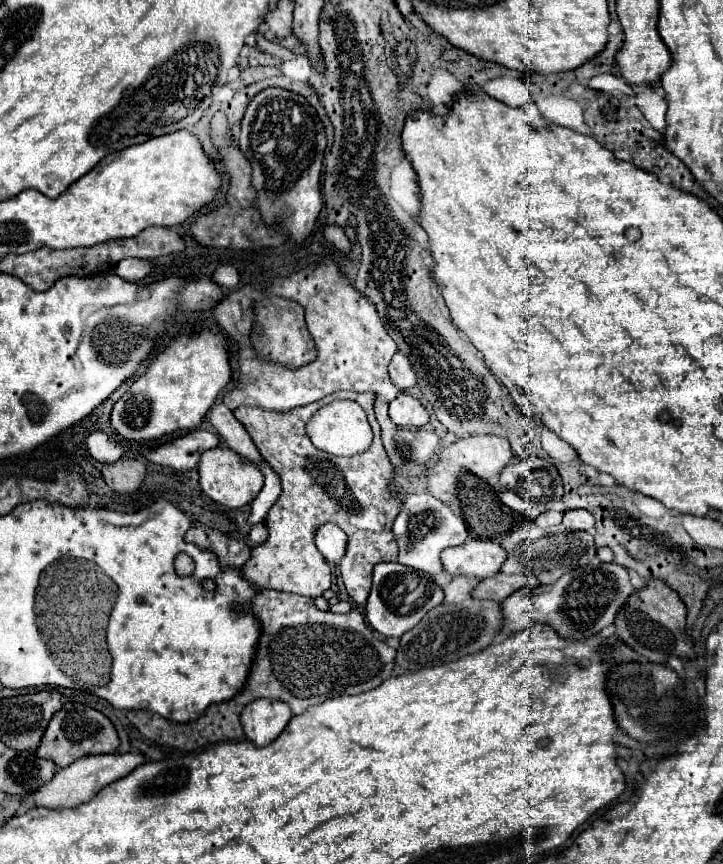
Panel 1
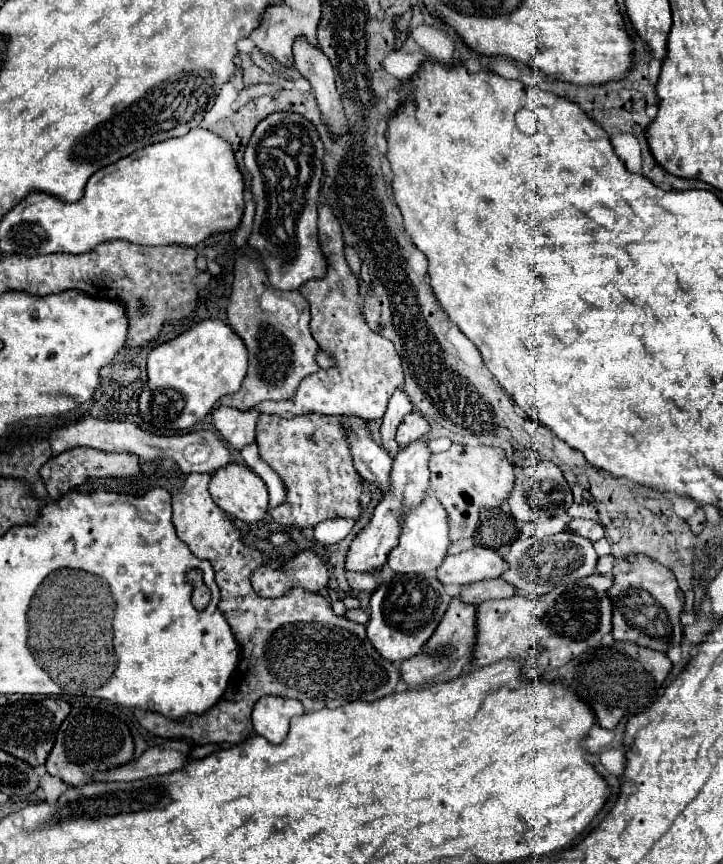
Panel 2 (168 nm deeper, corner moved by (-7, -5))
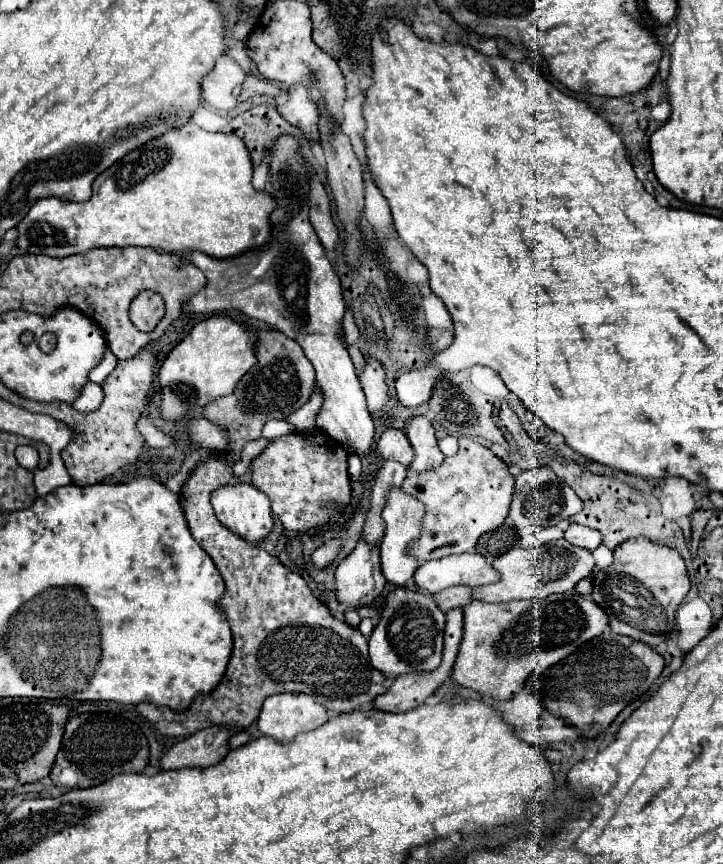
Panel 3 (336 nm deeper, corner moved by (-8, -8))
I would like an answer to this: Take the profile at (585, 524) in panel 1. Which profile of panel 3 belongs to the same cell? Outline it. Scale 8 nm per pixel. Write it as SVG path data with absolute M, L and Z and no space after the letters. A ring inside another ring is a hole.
M571 524L569 530L565 532L565 540L571 542L571 544L575 544L575 546L583 546L587 550L595 550L601 544L603 536L595 528L581 526L581 524Z

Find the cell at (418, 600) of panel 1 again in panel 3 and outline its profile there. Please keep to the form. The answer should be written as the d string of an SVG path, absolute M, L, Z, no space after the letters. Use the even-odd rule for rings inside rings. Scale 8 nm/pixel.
M399 586L387 594L381 604L381 618L369 638L371 664L385 676L401 676L407 672L435 670L441 662L445 614L435 604L433 594L413 586Z

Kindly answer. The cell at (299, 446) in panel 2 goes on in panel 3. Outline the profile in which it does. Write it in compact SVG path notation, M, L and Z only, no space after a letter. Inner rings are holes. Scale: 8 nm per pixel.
M321 430L307 434L285 434L267 444L251 462L253 484L271 500L271 512L281 520L285 530L315 530L331 522L337 506L351 502L347 474L347 452L337 450L335 442Z

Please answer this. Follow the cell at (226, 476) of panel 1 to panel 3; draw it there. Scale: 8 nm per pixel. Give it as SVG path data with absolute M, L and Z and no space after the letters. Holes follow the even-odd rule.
M225 484L219 486L213 494L211 494L211 504L213 510L219 518L219 522L227 528L231 528L231 532L243 536L247 542L257 542L263 540L271 528L273 528L273 520L271 520L271 506L269 506L269 498L257 490L253 484Z

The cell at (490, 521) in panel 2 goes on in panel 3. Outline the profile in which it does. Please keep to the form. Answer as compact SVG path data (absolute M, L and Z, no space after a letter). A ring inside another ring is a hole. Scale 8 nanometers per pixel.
M503 524L499 530L487 532L487 534L481 536L477 552L487 556L487 558L495 558L495 556L501 556L503 552L507 552L509 548L513 548L515 544L517 544L515 528Z

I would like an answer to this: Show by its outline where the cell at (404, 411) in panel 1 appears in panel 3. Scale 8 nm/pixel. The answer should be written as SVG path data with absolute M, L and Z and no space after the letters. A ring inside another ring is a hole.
M387 428L381 434L381 438L379 438L377 446L375 446L375 452L381 458L399 460L405 466L409 466L409 462L413 460L413 448L411 448L403 428Z

